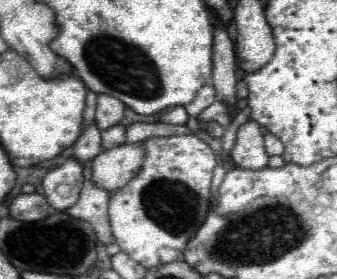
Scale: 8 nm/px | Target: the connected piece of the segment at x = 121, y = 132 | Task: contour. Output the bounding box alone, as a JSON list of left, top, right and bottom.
[102,125,126,149]

